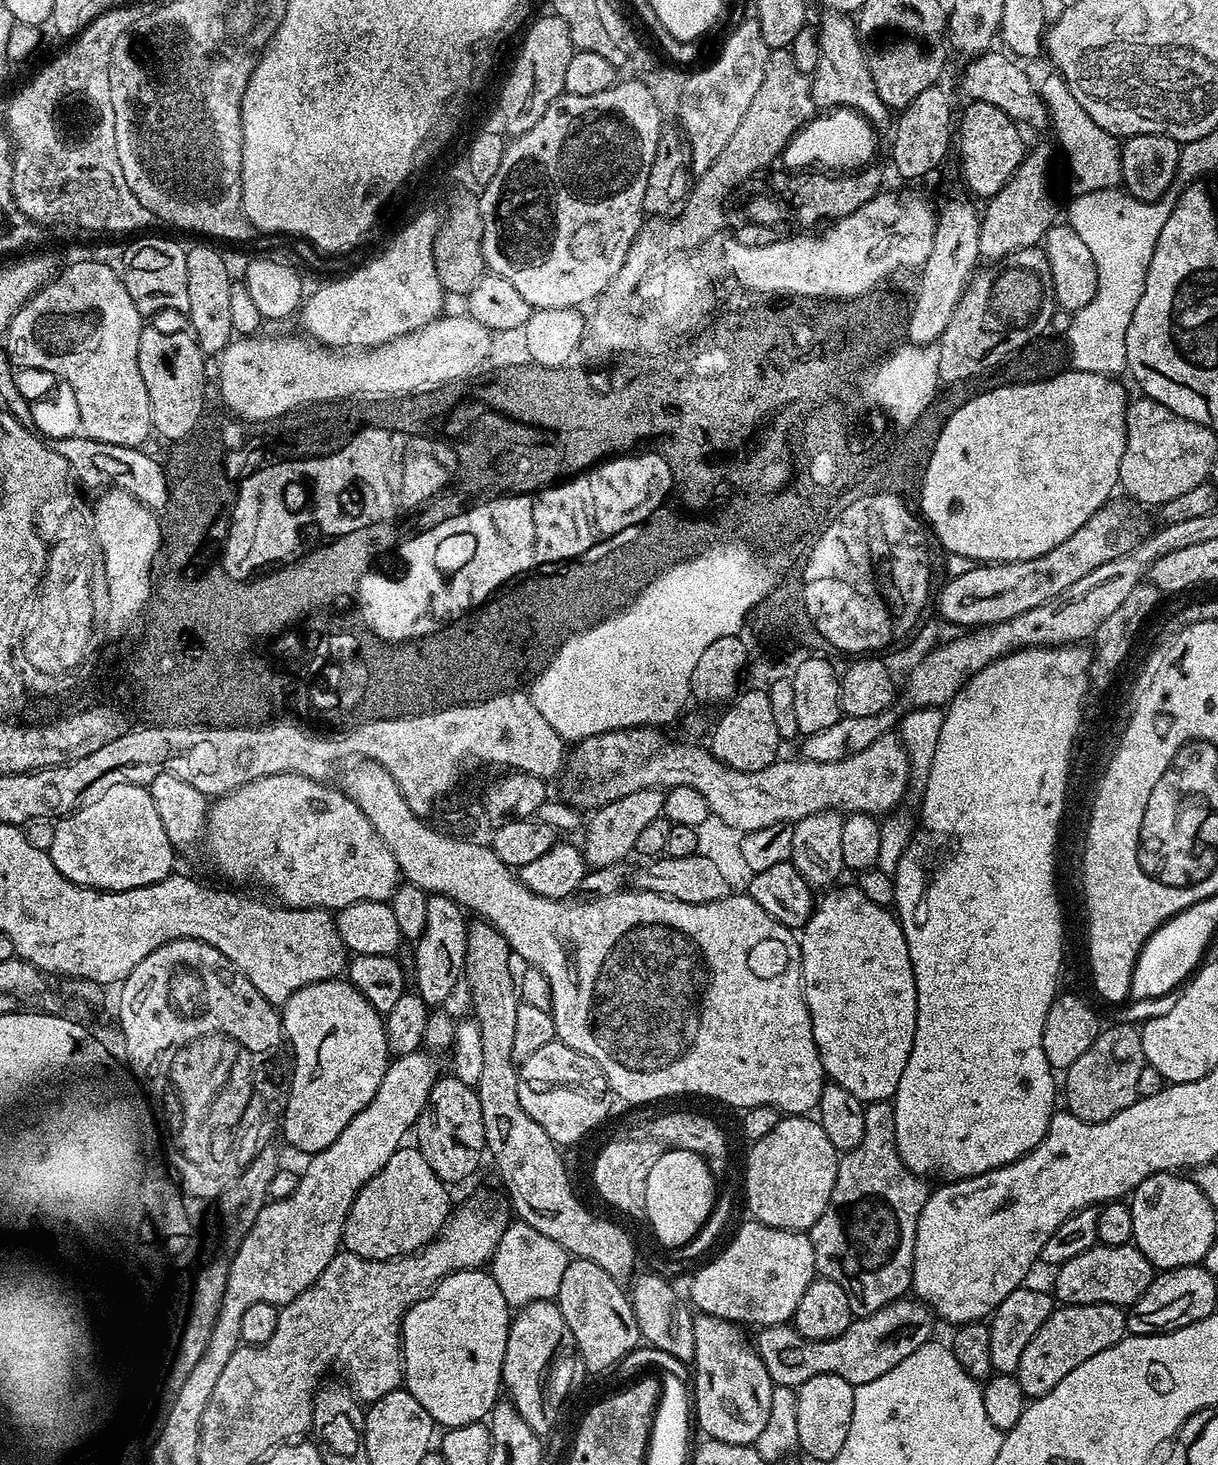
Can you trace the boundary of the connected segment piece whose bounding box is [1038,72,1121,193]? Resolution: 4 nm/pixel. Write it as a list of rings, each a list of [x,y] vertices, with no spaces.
[[[1050,72],[1043,80],[1042,86],[1039,85],[1038,91],[1047,106],[1051,125],[1054,128],[1056,126],[1076,190],[1081,193],[1115,187],[1121,181],[1119,139],[1103,131],[1088,115],[1082,113],[1081,107],[1074,101],[1073,94],[1059,73]]]

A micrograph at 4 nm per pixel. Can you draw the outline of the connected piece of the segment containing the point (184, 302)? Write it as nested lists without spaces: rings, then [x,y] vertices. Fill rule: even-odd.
[[[144,234],[141,240],[136,240],[128,249],[124,252],[124,268],[122,267],[122,279],[126,290],[130,294],[130,298],[134,302],[134,306],[139,310],[141,317],[148,318],[152,316],[155,312],[164,312],[167,308],[173,308],[174,311],[180,312],[180,314],[187,313],[188,303],[190,302],[190,290],[188,289],[188,279],[186,278],[186,258],[188,257],[185,245],[180,245],[176,240],[167,240],[164,236],[148,236],[152,234]]]

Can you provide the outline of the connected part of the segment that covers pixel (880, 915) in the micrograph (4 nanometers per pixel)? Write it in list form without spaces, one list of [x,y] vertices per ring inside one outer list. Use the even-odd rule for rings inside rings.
[[[852,886],[813,911],[799,942],[804,963],[804,1001],[808,1004],[814,1042],[827,1079],[850,1090],[862,1102],[891,1101],[914,1046],[918,1010],[916,975],[899,919],[889,909],[870,902],[859,887]]]

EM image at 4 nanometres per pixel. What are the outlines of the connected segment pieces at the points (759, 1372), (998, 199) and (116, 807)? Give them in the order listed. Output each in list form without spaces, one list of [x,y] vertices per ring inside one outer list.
[[[700,1314],[693,1319],[694,1365],[696,1364],[696,1392],[694,1388],[694,1420],[705,1433],[705,1437],[721,1440],[727,1444],[755,1445],[756,1440],[766,1430],[766,1418],[770,1418],[770,1402],[774,1387],[770,1374],[756,1353],[755,1347],[744,1337],[745,1329],[729,1319]]]
[[[1036,148],[1027,153],[1024,157],[1024,161],[1018,166],[1018,170],[1012,175],[1006,183],[1002,186],[1002,190],[998,190],[998,194],[987,197],[985,208],[982,208],[982,215],[980,217],[980,255],[984,260],[993,260],[993,262],[999,262],[1004,259],[1005,256],[1011,254],[1011,252],[1019,252],[1021,248],[1030,248],[1039,245],[1043,241],[1049,228],[1053,227],[1054,219],[1052,215],[1055,214],[1056,208],[1052,205],[1052,192],[1048,189],[1048,152],[1044,148]]]
[[[136,782],[127,783],[109,783],[103,792],[90,800],[87,811],[81,812],[80,816],[65,816],[55,825],[59,835],[53,840],[55,855],[52,861],[64,875],[64,879],[72,881],[73,884],[83,884],[85,888],[123,890],[156,884],[173,875],[174,846],[168,841],[162,818],[158,814],[158,806],[154,804],[154,798],[148,793],[147,787]]]

